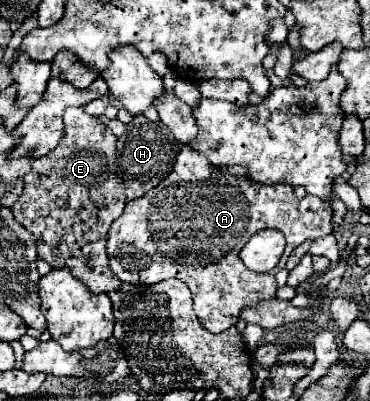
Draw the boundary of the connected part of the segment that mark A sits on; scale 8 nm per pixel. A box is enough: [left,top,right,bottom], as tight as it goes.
[108,145,332,333]

